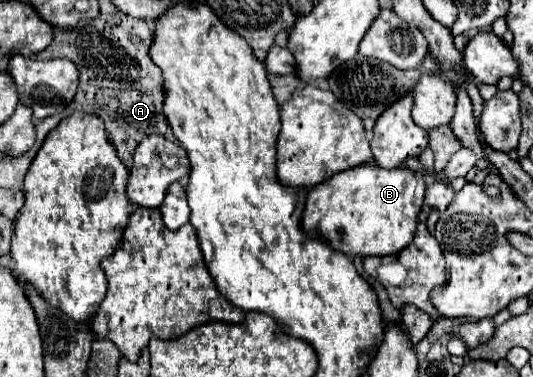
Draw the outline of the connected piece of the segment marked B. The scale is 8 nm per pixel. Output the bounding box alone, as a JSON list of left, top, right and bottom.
[302,163,424,257]

